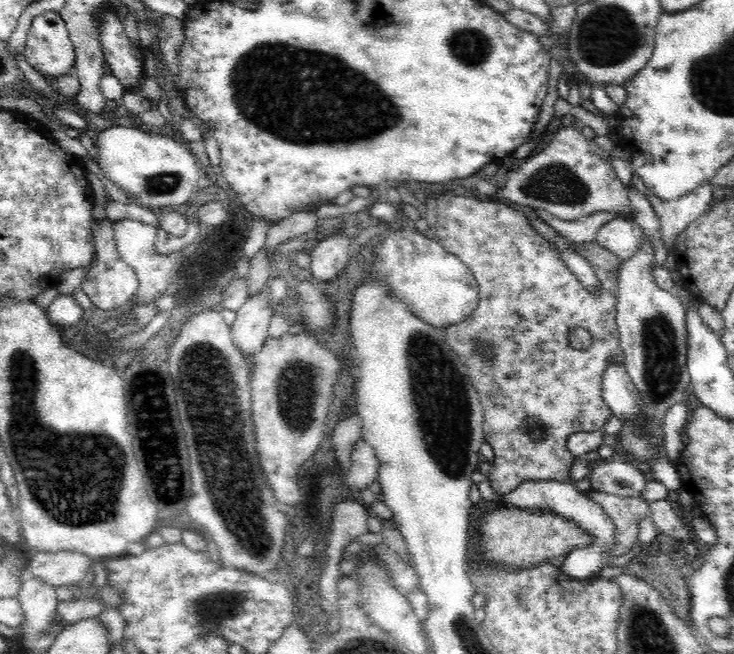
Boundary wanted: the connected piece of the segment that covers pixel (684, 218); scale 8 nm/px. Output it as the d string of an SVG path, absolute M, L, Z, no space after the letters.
M702 183L694 191L684 196L665 202L654 196L652 192L647 193L649 202L654 212L662 223L662 238L668 253L673 253L676 246L678 234L694 222L698 216L702 216L712 202L712 183Z

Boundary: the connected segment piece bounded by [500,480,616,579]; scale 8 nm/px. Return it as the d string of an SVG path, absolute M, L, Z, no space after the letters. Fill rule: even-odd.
M526 480L518 486L517 490L504 495L501 503L514 508L545 508L559 514L562 518L571 520L577 524L581 530L591 534L591 545L584 548L572 549L567 555L561 566L562 571L572 578L592 578L612 560L610 555L612 546L616 544L616 525L614 521L604 513L602 505L596 503L590 497L584 497L583 492L570 482L558 482L557 480Z

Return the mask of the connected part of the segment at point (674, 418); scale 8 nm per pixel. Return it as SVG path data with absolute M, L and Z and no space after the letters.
M676 404L666 410L663 418L663 431L665 434L665 450L671 463L678 460L679 453L684 450L682 441L684 428L688 422L688 408L685 404Z

